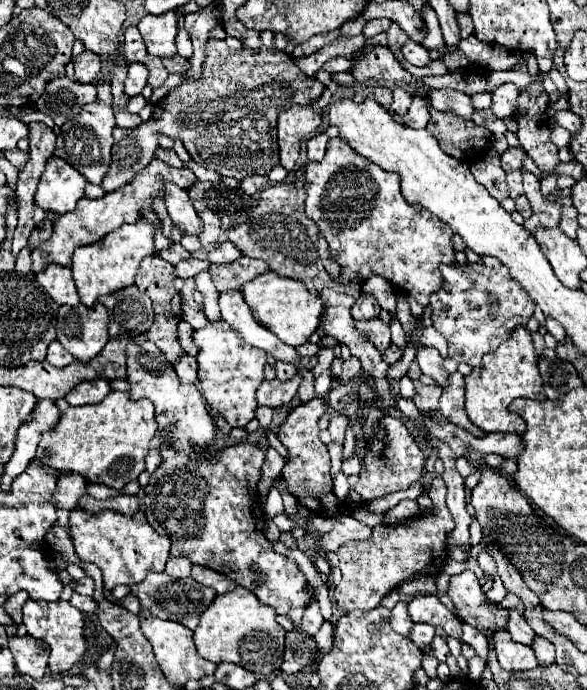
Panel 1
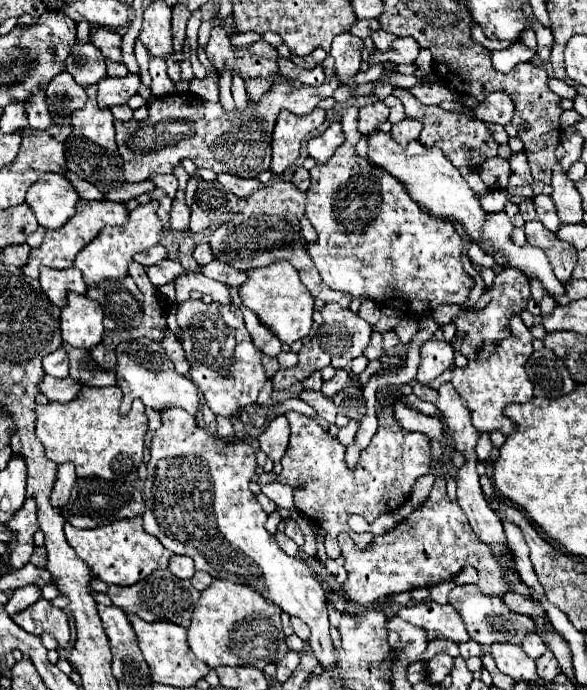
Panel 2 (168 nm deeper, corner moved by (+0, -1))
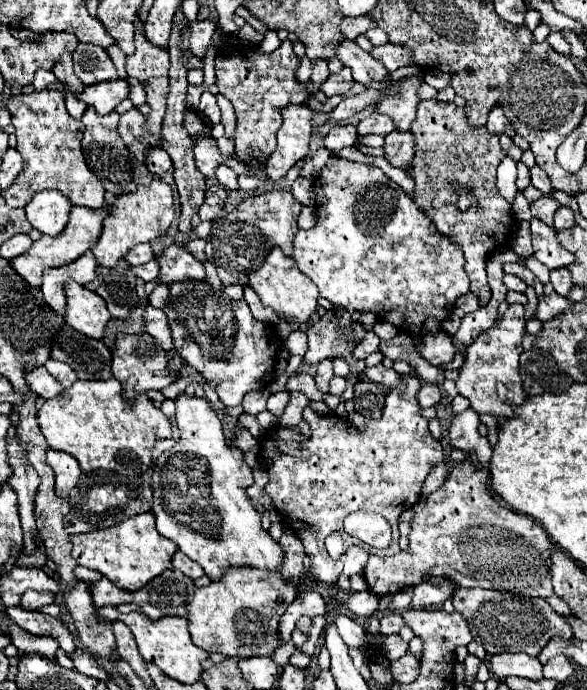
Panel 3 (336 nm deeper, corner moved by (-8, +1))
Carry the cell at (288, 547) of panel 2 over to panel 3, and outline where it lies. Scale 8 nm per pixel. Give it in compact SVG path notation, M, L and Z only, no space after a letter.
M284 533L278 539L284 549L284 563L278 571L232 567L220 579L206 587L198 587L188 609L188 631L196 647L208 653L222 653L228 657L258 657L272 655L280 641L276 641L278 621L286 607L296 599L296 589L304 577L304 545L294 533Z

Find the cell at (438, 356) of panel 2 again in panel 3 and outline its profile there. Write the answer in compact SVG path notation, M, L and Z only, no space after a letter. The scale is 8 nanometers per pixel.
M330 157L324 169L314 179L316 193L316 227L298 231L294 237L294 253L298 269L308 275L320 289L320 295L332 305L352 311L372 311L380 321L392 323L398 333L408 333L414 339L416 351L432 365L446 365L454 357L454 345L442 333L442 321L452 313L458 297L470 291L464 271L464 255L458 245L436 233L432 221L416 207L416 203L390 181L376 165L364 165L348 159Z

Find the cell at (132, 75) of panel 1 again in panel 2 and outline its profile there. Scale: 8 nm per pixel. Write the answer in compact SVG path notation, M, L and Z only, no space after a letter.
M128 73L122 79L104 77L98 83L98 103L100 107L114 107L128 103L128 99L138 93L138 87L140 87L140 75L136 73Z

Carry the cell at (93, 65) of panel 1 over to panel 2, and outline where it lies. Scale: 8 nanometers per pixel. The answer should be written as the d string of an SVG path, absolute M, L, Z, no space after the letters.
M76 43L66 59L66 71L72 73L78 85L86 87L106 77L106 59L92 43Z

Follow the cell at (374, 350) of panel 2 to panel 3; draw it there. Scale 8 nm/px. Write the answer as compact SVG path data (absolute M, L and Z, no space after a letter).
M366 331L364 339L358 343L358 347L354 349L354 357L356 359L366 359L370 353L378 351L378 345L380 345L380 339L374 331Z

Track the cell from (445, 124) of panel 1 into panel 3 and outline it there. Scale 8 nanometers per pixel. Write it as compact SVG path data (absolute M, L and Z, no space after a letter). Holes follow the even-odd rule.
M438 99L422 101L418 105L410 133L416 143L416 153L408 169L408 177L414 179L414 203L420 205L420 211L432 219L438 233L462 249L466 257L464 269L470 279L470 291L478 297L480 305L486 305L492 297L486 277L486 259L492 251L500 251L510 245L516 227L512 217L512 201L498 195L496 189L496 169L506 153L502 151L498 137L492 137L484 127L472 129L468 125L462 107ZM452 183L468 187L478 205L460 211L456 207L458 193Z

